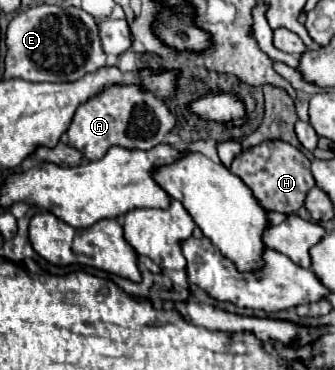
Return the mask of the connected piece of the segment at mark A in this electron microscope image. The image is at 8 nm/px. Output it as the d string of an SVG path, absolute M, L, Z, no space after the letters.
M109 85L87 103L79 105L67 129L69 145L79 149L85 159L97 161L111 147L153 149L173 129L175 117L165 103L141 85Z

